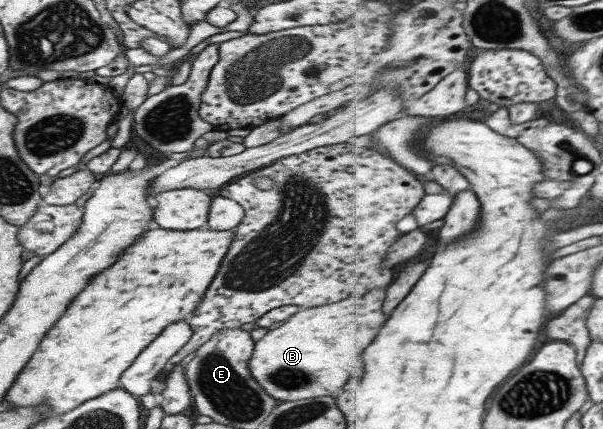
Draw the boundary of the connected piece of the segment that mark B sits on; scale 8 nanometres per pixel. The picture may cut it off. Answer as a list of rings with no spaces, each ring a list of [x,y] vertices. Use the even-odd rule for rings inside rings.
[[[375,289],[364,297],[347,297],[333,304],[313,308],[303,308],[288,317],[285,322],[267,331],[259,341],[255,341],[247,367],[255,383],[277,403],[297,401],[317,396],[334,396],[342,391],[349,377],[363,377],[366,363],[363,353],[369,345],[374,344],[375,337],[382,332],[387,317],[383,315],[387,292]]]

